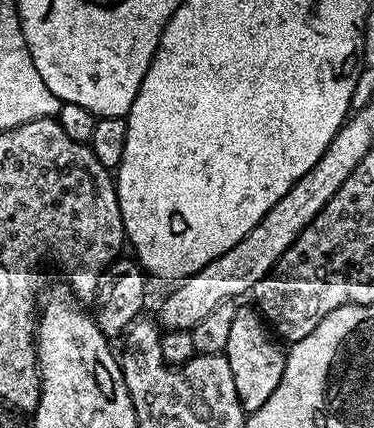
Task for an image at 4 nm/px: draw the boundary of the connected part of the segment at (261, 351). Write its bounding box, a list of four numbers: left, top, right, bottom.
[224,305,286,412]

